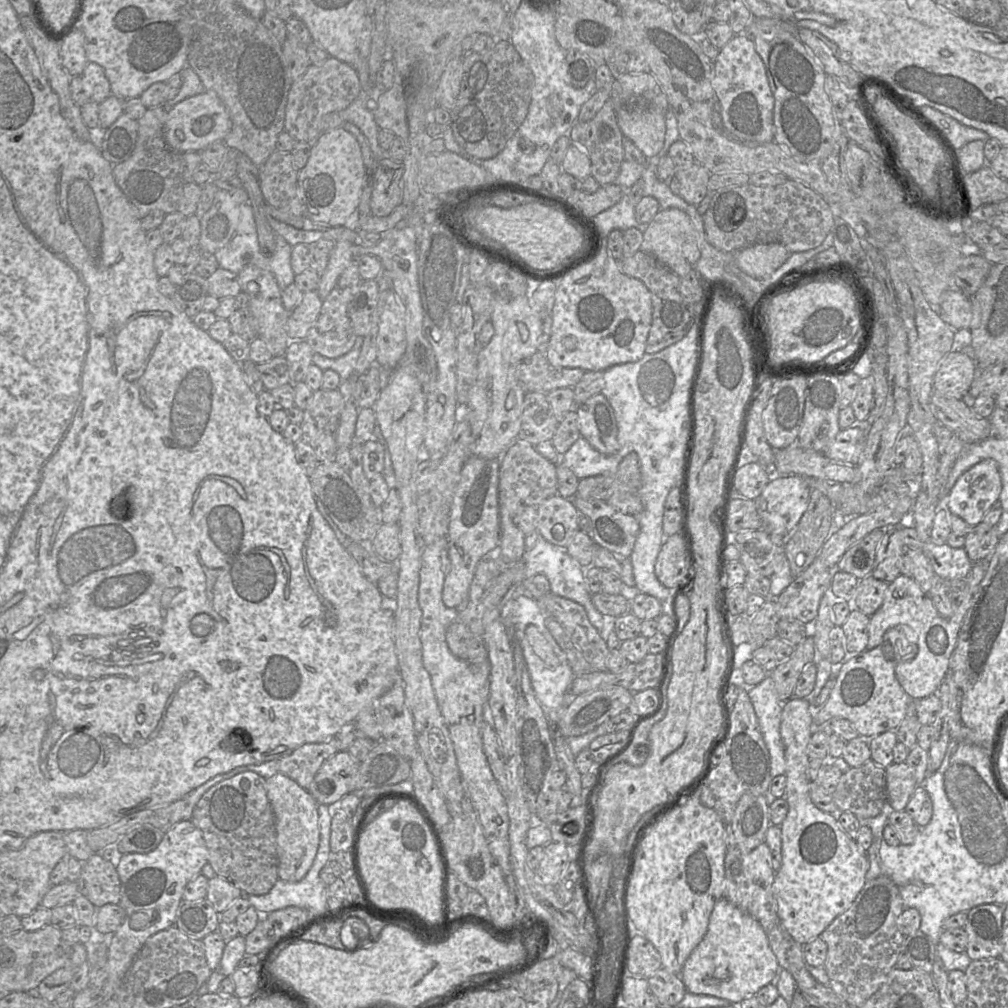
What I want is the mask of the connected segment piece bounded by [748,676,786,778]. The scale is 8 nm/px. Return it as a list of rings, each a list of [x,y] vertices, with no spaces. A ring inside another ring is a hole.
[[[767,676],[752,687],[748,697],[757,716],[760,732],[770,756],[770,774],[773,777],[785,775],[785,749],[781,738],[780,725],[783,703],[780,702],[774,682]]]

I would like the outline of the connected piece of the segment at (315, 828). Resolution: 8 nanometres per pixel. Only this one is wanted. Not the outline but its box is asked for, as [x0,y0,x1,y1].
[266,772,319,882]

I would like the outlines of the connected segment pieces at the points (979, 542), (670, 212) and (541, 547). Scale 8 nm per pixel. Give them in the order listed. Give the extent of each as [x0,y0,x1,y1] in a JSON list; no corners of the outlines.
[[963,523,1000,563],[641,208,701,277],[522,533,603,632]]

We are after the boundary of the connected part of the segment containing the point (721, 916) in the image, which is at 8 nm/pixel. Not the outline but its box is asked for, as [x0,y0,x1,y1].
[679,898,781,1004]

